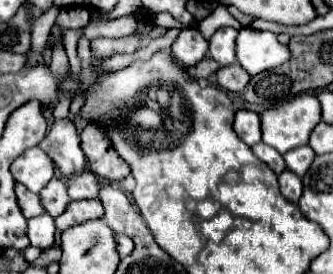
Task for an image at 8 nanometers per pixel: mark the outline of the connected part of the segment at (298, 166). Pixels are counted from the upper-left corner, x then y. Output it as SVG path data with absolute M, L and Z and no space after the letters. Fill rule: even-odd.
M303 145L303 147L297 147L297 149L289 151L289 153L285 153L283 157L285 157L287 167L293 173L297 173L299 177L303 177L307 173L307 169L311 167L313 159L315 159L315 153L313 153L313 149L309 145Z

